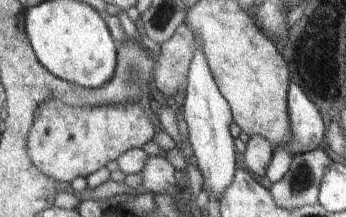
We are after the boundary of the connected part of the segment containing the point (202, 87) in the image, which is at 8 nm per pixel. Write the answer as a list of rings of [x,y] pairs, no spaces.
[[[195,38],[195,40],[197,50],[190,65],[188,87],[186,88],[182,108],[189,131],[188,140],[193,148],[196,165],[199,171],[201,171],[206,185],[211,188],[213,194],[219,199],[225,188],[229,187],[234,173],[237,171],[237,167],[235,167],[237,153],[233,144],[234,138],[229,132],[232,122],[232,111],[213,79],[202,50],[202,45],[198,38]]]

